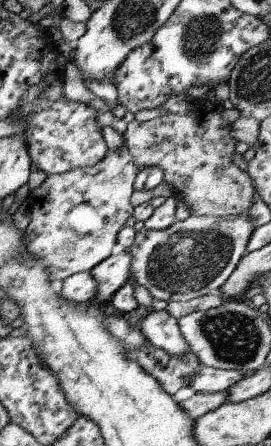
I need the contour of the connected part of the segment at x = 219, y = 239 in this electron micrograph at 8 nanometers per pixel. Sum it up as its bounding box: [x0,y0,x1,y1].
[124,210,255,301]

